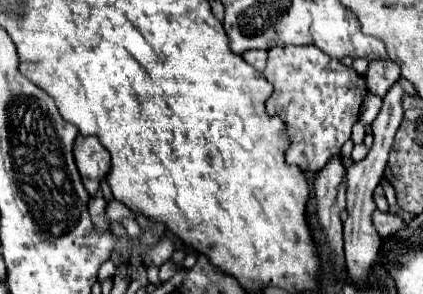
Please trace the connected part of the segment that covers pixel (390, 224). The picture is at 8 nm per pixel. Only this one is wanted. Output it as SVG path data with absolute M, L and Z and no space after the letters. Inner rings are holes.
M379 210L373 212L373 224L375 224L375 228L377 228L377 232L379 232L381 238L387 238L387 236L391 236L397 230L401 230L401 228L407 226L407 222L403 218L399 218L397 214L389 214L389 212L383 214Z

